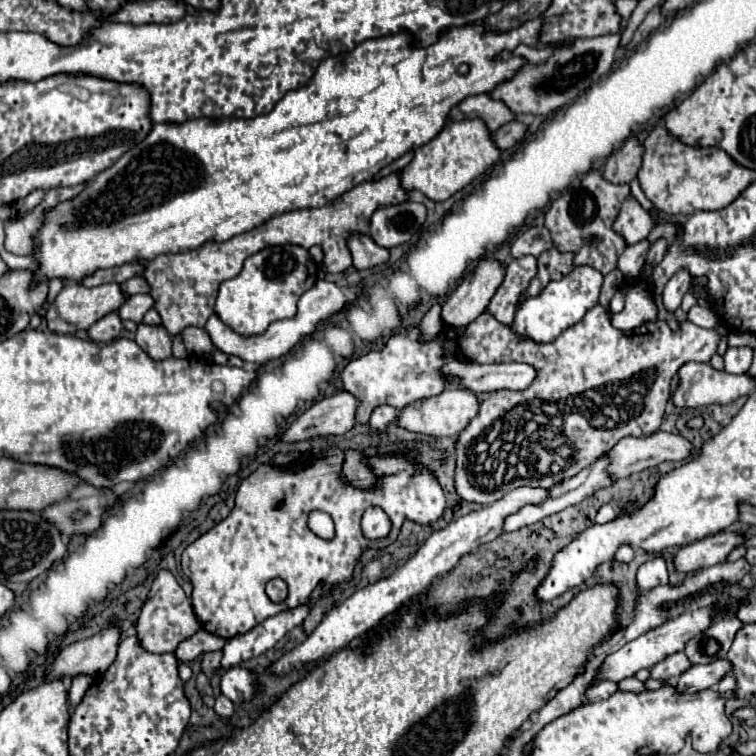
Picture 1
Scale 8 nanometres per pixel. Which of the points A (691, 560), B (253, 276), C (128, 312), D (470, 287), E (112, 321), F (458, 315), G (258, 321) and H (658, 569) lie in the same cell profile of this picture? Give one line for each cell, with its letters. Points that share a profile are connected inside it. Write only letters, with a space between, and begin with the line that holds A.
A
B G
C
D F
E
H

